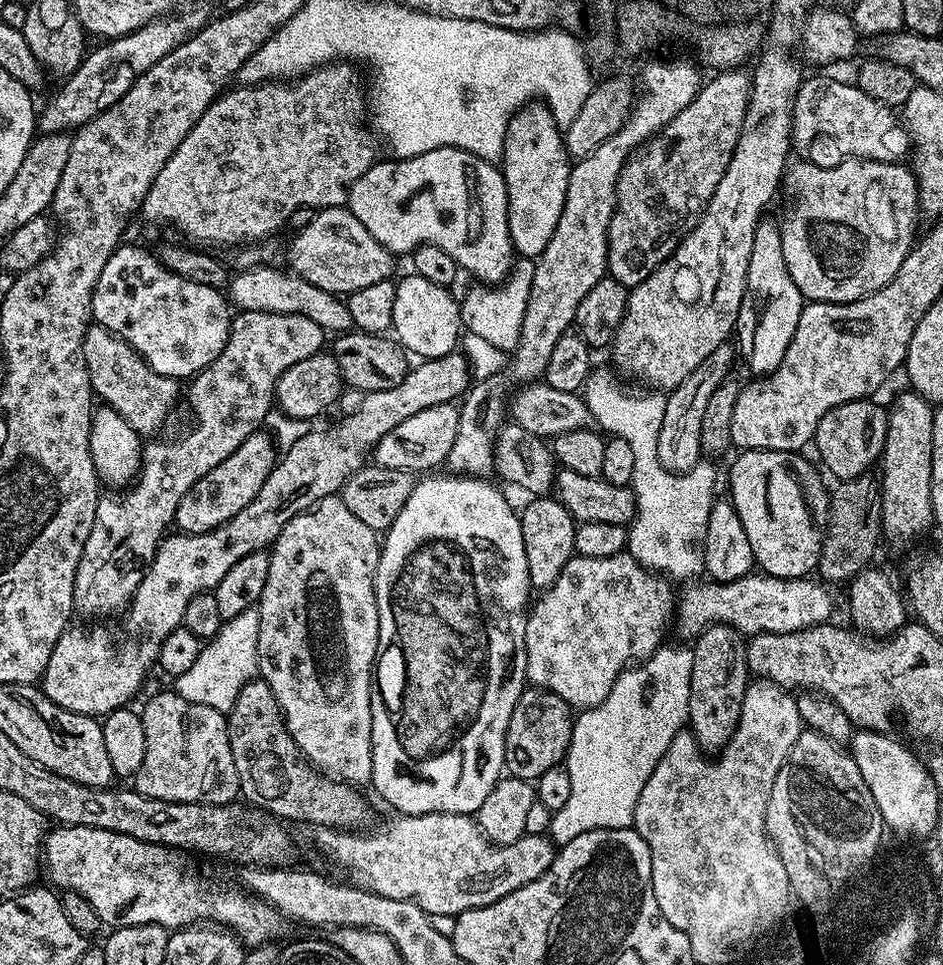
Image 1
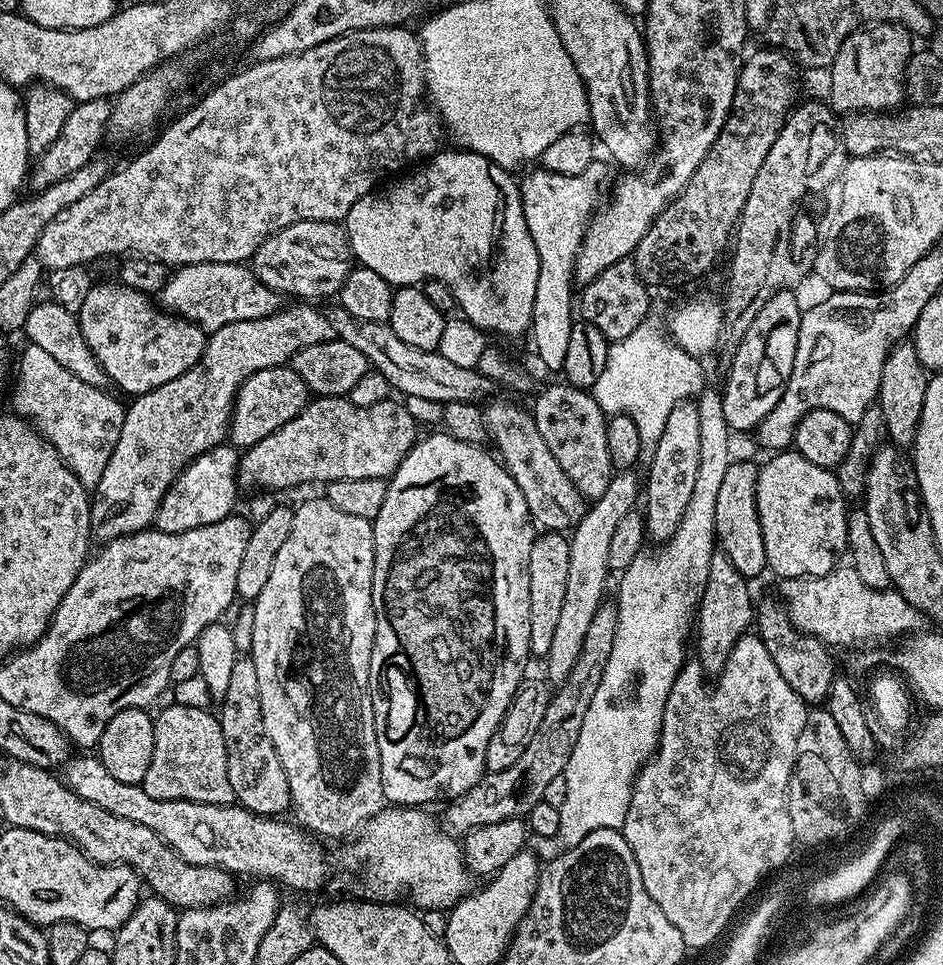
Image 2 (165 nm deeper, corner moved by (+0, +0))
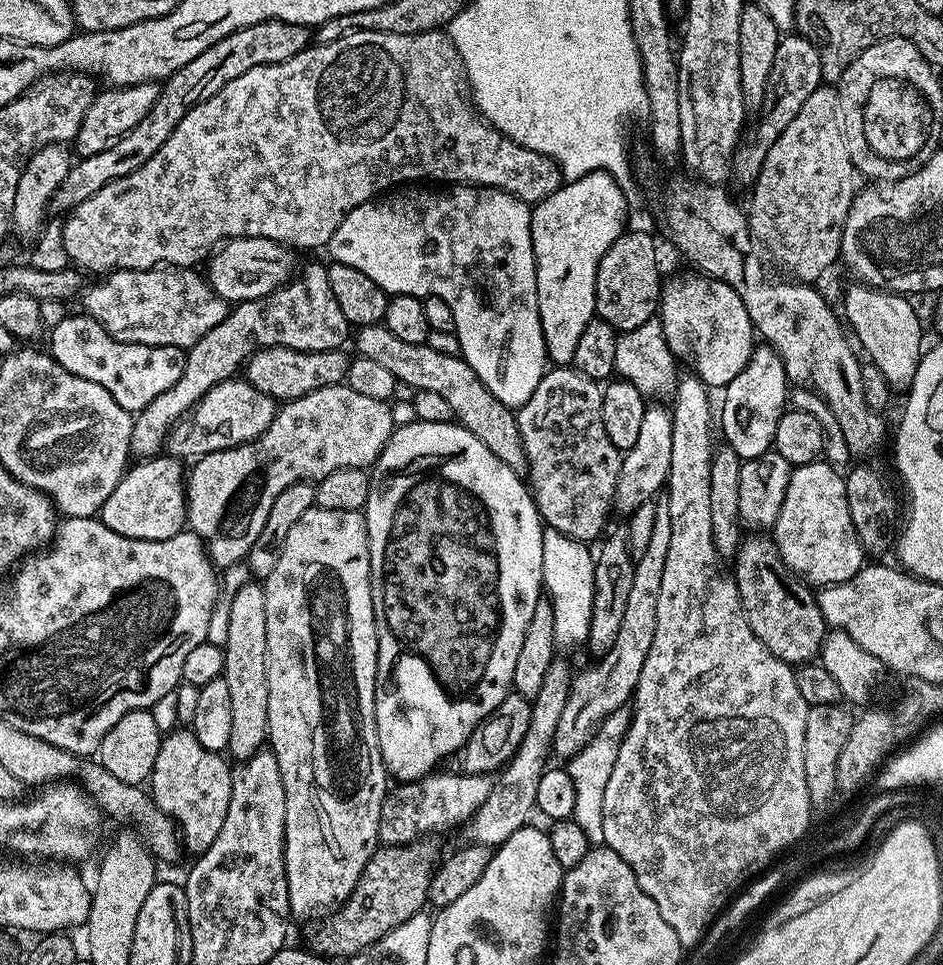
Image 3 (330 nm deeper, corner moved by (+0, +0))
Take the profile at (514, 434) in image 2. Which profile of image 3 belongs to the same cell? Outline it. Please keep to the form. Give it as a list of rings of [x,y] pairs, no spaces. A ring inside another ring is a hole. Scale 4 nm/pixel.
[[[383,323],[366,324],[359,329],[356,336],[356,348],[372,364],[377,364],[384,372],[389,372],[396,380],[401,380],[404,384],[413,384],[411,387],[416,390],[431,390],[434,394],[442,394],[446,402],[450,402],[450,410],[453,417],[478,442],[482,442],[514,474],[523,477],[528,471],[528,459],[526,450],[522,446],[522,438],[518,430],[516,412],[508,408],[474,374],[471,366],[459,355],[439,353],[427,344],[411,344],[402,342],[395,334],[390,334],[390,330],[384,327]]]

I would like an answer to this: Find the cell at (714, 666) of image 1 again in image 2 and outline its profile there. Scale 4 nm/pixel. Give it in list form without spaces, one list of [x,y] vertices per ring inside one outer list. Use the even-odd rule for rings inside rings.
[[[717,550],[712,553],[710,570],[706,574],[704,589],[700,591],[698,611],[694,616],[694,640],[696,636],[696,648],[700,651],[698,663],[709,677],[719,677],[736,643],[753,627],[754,599],[748,584],[749,577],[738,574],[734,562],[730,562],[724,552]]]

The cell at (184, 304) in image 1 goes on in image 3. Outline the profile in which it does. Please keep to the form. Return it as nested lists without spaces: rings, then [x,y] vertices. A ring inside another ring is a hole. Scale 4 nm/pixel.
[[[68,314],[64,321],[50,328],[52,348],[50,355],[70,374],[98,382],[122,406],[122,410],[133,414],[150,406],[158,394],[170,390],[178,378],[182,378],[185,349],[174,346],[150,346],[149,344],[127,344],[118,342],[93,316]]]

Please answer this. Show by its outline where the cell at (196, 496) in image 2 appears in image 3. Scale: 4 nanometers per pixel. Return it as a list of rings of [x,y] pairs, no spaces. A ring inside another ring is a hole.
[[[161,454],[141,459],[133,463],[124,473],[124,477],[114,486],[114,494],[106,498],[100,508],[98,519],[114,534],[122,534],[131,540],[165,540],[174,538],[186,528],[186,468],[171,454]]]

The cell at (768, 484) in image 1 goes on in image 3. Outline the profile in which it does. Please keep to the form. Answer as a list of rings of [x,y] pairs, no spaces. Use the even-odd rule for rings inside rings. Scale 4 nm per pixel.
[[[827,462],[795,465],[790,474],[790,482],[786,486],[786,498],[782,502],[782,510],[774,525],[774,533],[776,532],[774,543],[786,566],[812,586],[846,582],[854,578],[854,574],[858,574],[866,564],[864,547],[860,545],[860,539],[854,530],[854,522],[850,518],[844,476],[836,472],[839,471]]]

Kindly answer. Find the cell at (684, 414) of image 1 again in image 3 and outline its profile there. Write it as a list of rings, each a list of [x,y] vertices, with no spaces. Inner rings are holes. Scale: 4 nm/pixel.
[[[657,507],[650,546],[646,546],[646,554],[642,554],[642,558],[634,561],[634,583],[626,597],[626,611],[622,613],[618,638],[614,638],[614,646],[610,646],[608,653],[595,661],[593,668],[585,672],[577,671],[573,675],[572,692],[566,698],[566,710],[562,710],[562,718],[556,727],[555,755],[563,758],[575,756],[576,751],[587,741],[584,730],[595,729],[609,713],[623,707],[633,697],[642,666],[646,662],[646,654],[650,654],[650,642],[654,642],[654,630],[658,622],[658,590],[662,590],[662,570],[666,570],[666,550],[670,550],[671,533],[667,507]]]

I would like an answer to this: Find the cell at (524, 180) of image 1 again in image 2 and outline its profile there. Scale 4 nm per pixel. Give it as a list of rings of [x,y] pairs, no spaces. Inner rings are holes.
[[[597,163],[577,176],[554,174],[546,169],[537,167],[536,172],[529,174],[525,180],[519,181],[520,201],[526,218],[526,230],[530,230],[530,238],[534,238],[534,246],[538,250],[538,290],[534,294],[534,310],[532,311],[532,326],[530,337],[536,347],[536,356],[549,368],[559,373],[566,362],[566,349],[570,342],[570,330],[574,323],[574,277],[576,274],[576,255],[584,241],[588,225],[594,219],[597,211],[596,203],[600,200],[600,187],[608,180],[608,168]]]

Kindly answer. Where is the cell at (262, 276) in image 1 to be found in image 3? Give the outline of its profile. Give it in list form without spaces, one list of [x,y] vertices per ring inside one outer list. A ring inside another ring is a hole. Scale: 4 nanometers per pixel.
[[[157,266],[135,270],[113,270],[103,277],[101,284],[87,289],[84,304],[87,315],[108,331],[118,342],[127,344],[149,344],[150,346],[174,346],[185,350],[193,348],[218,322],[222,322],[230,311],[229,301],[222,299],[203,275],[192,268]]]

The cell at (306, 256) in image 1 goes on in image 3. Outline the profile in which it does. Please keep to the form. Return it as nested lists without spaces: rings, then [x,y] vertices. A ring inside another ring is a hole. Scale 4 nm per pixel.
[[[246,236],[229,240],[215,249],[207,265],[209,268],[208,272],[206,271],[206,279],[212,289],[226,301],[239,302],[262,298],[272,293],[275,288],[289,283],[293,275],[291,254],[293,255],[285,245],[266,238]]]

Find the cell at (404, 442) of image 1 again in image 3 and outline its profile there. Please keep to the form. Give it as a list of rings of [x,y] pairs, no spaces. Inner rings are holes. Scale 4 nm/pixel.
[[[347,383],[335,384],[314,390],[297,400],[289,400],[277,411],[273,421],[266,431],[255,440],[236,445],[233,448],[218,450],[216,453],[208,453],[193,463],[186,476],[186,524],[204,542],[205,549],[215,567],[223,570],[231,564],[243,561],[247,557],[250,546],[254,546],[254,538],[262,534],[262,526],[266,526],[266,514],[270,514],[270,506],[274,506],[274,498],[286,490],[286,486],[294,486],[301,482],[315,482],[326,478],[326,474],[334,474],[334,470],[343,468],[371,469],[372,465],[382,454],[382,450],[388,445],[388,439],[392,437],[394,423],[392,424],[392,412],[376,396],[367,396],[356,388],[348,388]]]

